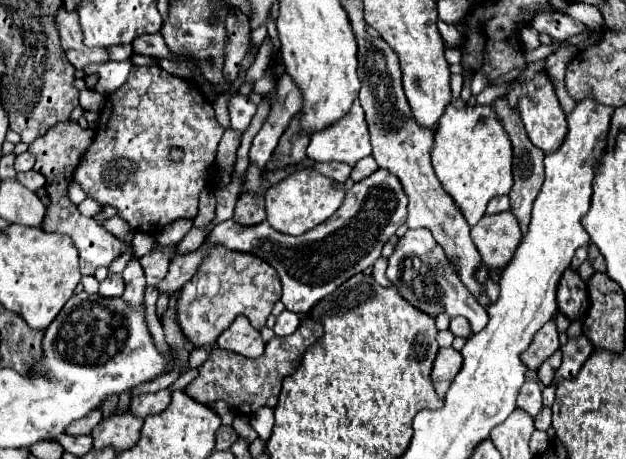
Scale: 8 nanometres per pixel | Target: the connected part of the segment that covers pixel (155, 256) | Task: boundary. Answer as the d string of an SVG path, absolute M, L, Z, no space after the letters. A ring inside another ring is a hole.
M159 250L147 254L147 256L143 256L139 260L139 264L143 266L143 272L145 272L147 284L155 286L155 284L159 284L163 280L163 276L167 274L167 268L169 268L169 260L171 258L167 254L159 252Z

